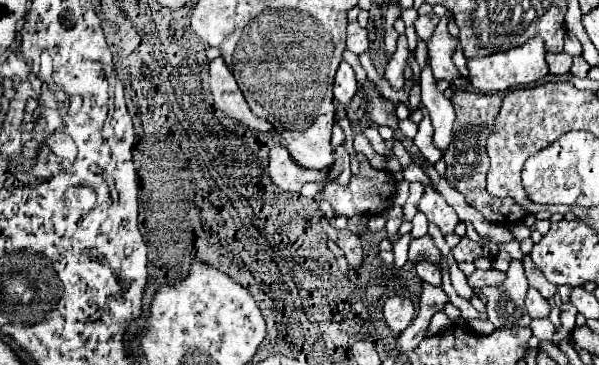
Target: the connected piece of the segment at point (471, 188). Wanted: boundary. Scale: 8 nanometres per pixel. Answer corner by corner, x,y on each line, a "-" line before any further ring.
457,90
453,96
455,106
455,128
453,128
453,142
443,150
443,160
447,164
445,178
451,188
459,190
465,196
465,202
485,214
485,218
493,224
511,226
519,222
525,216
525,210
512,198
495,198
487,194
485,190
485,174
489,170
489,158
485,152
487,134
491,132
493,120
501,108
501,96
499,94
477,94
467,90

